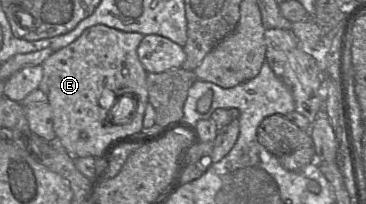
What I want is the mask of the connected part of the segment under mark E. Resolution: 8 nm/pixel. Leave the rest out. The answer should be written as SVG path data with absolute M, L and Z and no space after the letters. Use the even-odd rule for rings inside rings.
M103 24L94 25L43 62L39 89L47 95L52 108L53 127L59 145L74 158L98 158L111 140L137 134L144 128L144 114L149 103L148 72L138 56L138 47L144 36ZM127 97L134 99L133 113L129 118L116 119L115 114L121 104L127 102Z

